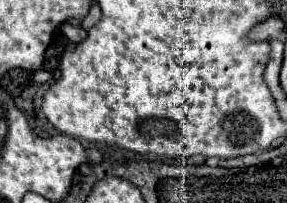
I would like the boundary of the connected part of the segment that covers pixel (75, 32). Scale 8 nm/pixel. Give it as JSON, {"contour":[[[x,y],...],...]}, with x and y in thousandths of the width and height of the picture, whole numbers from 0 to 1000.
{"contour":[[[223,118],[223,128],[216,128],[216,158],[223,158],[223,177],[230,177],[244,207],[258,207],[258,217],[272,217],[272,207],[286,207],[286,197],[300,187],[300,148],[279,138],[279,128]]]}

